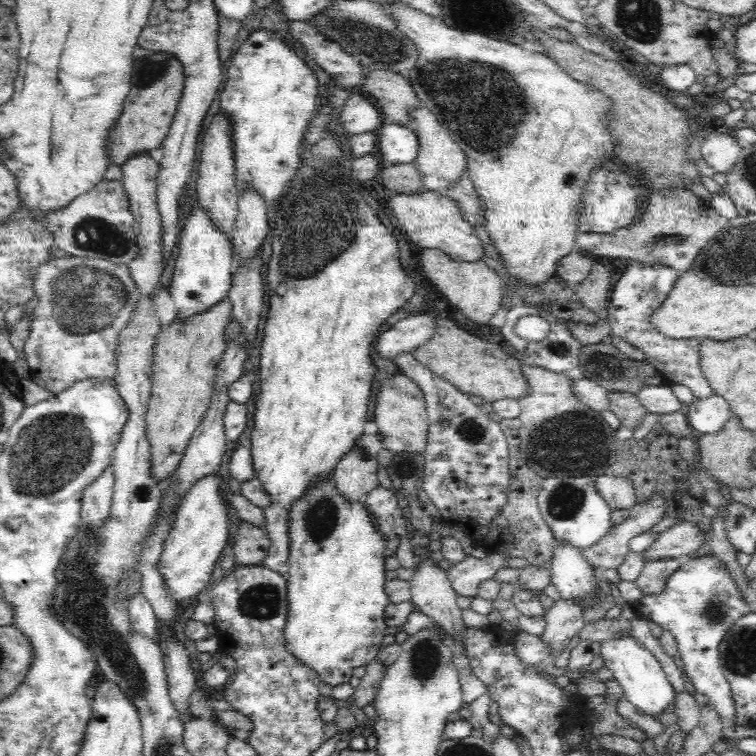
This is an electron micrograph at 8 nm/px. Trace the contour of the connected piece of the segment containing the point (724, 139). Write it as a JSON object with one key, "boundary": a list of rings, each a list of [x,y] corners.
{"boundary":[[[715,129],[700,144],[701,160],[714,172],[727,176],[740,158],[742,145],[736,137]]]}

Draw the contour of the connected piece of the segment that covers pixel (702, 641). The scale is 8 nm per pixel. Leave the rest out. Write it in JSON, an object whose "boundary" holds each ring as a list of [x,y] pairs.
{"boundary":[[[710,556],[680,566],[670,576],[664,592],[658,598],[642,596],[636,602],[636,609],[643,618],[658,623],[664,629],[670,629],[676,635],[677,652],[680,653],[683,668],[696,693],[706,696],[708,705],[718,715],[723,728],[737,726],[737,705],[731,685],[719,663],[718,647],[725,630],[738,615],[748,612],[748,608],[718,561]]]}

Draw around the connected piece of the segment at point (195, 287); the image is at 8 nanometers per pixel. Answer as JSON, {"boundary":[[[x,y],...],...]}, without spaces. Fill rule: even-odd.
{"boundary":[[[194,208],[183,227],[180,227],[175,250],[178,254],[167,290],[170,292],[172,302],[173,323],[180,324],[194,320],[200,314],[206,314],[210,308],[227,299],[232,288],[234,273],[229,238],[218,235],[198,208]]]}

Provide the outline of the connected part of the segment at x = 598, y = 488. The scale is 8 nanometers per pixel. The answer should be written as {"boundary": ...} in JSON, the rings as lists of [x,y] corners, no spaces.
{"boundary":[[[612,474],[598,476],[594,480],[594,490],[612,511],[630,509],[635,504],[634,489],[630,481],[614,477]]]}

